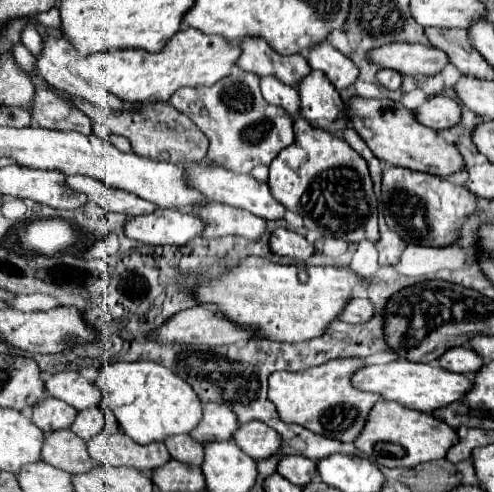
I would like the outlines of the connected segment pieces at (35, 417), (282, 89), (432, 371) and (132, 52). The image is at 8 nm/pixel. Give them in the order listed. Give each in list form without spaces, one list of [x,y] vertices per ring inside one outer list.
[[[46,395],[42,401],[36,403],[36,407],[32,407],[32,421],[44,433],[70,427],[74,417],[76,417],[74,407],[66,405],[64,401],[58,401],[58,399],[50,397],[50,395]]]
[[[262,77],[260,87],[262,87],[262,95],[268,103],[286,109],[286,113],[292,119],[300,117],[300,113],[298,113],[298,91],[294,87],[280,83],[276,77]]]
[[[400,359],[400,361],[388,363],[388,365],[372,365],[370,363],[370,365],[362,367],[352,377],[352,385],[356,389],[362,389],[362,391],[374,391],[374,393],[382,395],[384,399],[398,401],[408,409],[430,413],[430,411],[442,409],[454,401],[464,399],[464,395],[474,385],[474,377],[450,373],[438,365],[432,365],[432,363],[414,363],[414,361]]]
[[[182,29],[178,31],[160,53],[146,53],[138,49],[118,49],[118,51],[104,51],[96,55],[88,55],[78,61],[76,73],[84,77],[94,87],[104,87],[118,95],[124,101],[168,101],[180,87],[198,87],[198,85],[214,85],[222,77],[228,77],[232,67],[240,57],[240,47],[232,45],[224,37],[218,35],[204,35],[198,29]]]

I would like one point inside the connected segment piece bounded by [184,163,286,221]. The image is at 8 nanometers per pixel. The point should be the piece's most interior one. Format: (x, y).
(219, 185)

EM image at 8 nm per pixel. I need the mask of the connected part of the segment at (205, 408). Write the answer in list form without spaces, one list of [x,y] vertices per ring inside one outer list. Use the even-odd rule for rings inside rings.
[[[204,403],[202,405],[202,421],[190,433],[198,443],[210,441],[226,441],[232,439],[232,433],[238,429],[238,419],[234,411],[226,405]]]

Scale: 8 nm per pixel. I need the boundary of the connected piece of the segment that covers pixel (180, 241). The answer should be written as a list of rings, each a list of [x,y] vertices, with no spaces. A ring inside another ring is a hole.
[[[156,209],[150,215],[130,217],[126,235],[146,245],[186,245],[190,239],[202,235],[204,221],[194,213]]]

